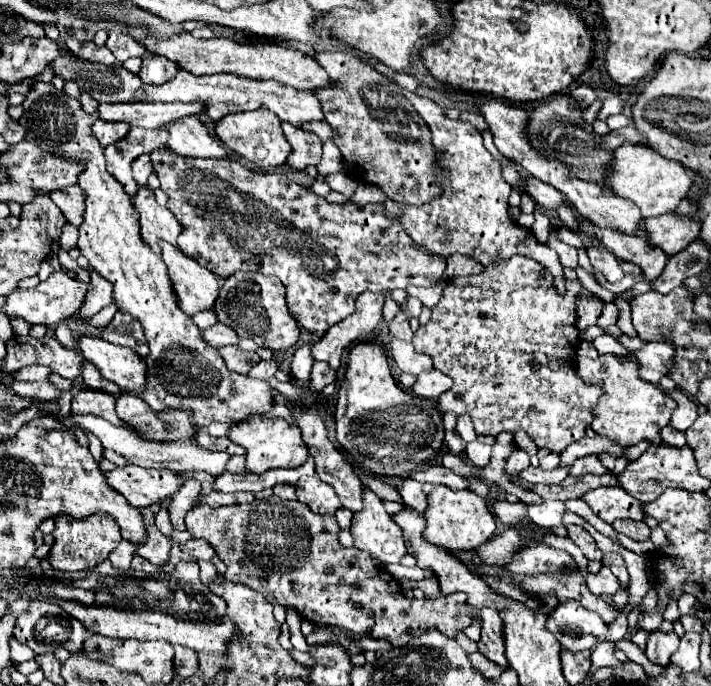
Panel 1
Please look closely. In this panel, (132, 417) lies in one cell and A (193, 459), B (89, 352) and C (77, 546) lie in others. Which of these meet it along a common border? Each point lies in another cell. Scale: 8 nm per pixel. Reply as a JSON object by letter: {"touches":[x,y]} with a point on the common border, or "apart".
{"A":{"touches":[154,440]},"B":{"touches":[131,392]},"C":"apart"}

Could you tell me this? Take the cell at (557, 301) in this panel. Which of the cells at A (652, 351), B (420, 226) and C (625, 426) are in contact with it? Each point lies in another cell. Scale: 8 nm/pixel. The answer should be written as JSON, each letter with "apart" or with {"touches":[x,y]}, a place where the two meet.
{"A":"apart","B":{"touches":[540,265]},"C":{"touches":[591,384]}}

